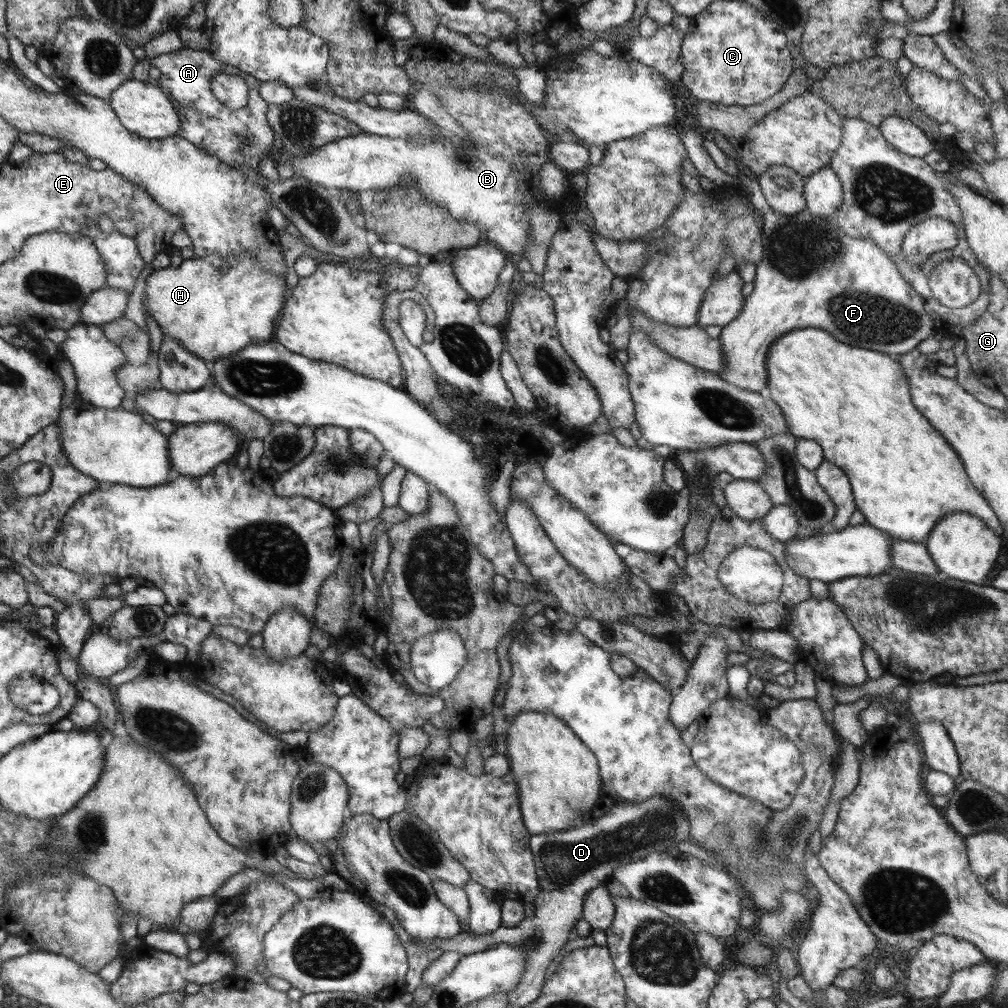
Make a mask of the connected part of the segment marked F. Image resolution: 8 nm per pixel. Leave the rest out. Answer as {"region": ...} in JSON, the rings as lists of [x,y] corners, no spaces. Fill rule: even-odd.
{"region":[[[716,131],[713,142],[726,156],[736,161],[740,186],[763,216],[764,251],[762,260],[759,261],[759,265],[756,265],[754,291],[745,298],[744,308],[736,320],[724,326],[720,336],[717,337],[721,344],[726,368],[717,373],[722,381],[746,391],[768,396],[768,373],[765,367],[767,352],[774,340],[792,330],[820,328],[820,330],[828,331],[836,340],[844,344],[862,346],[862,348],[892,356],[906,354],[914,350],[922,340],[934,336],[937,330],[936,323],[932,316],[926,313],[924,299],[913,291],[910,284],[906,283],[902,272],[884,249],[871,240],[848,236],[835,222],[834,216],[824,219],[810,214],[808,209],[790,216],[777,213],[762,194],[756,174],[743,163],[738,150],[731,147],[728,137]]]}

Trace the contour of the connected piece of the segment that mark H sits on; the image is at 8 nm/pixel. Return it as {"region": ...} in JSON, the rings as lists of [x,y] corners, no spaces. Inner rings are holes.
{"region":[[[240,253],[238,257],[230,257],[228,262],[224,262],[224,259],[217,255],[211,255],[202,259],[194,259],[192,257],[190,260],[183,260],[178,268],[170,266],[160,270],[154,269],[152,274],[146,278],[146,288],[144,290],[146,298],[143,299],[143,307],[146,313],[148,313],[160,327],[163,338],[179,340],[179,343],[183,344],[183,347],[187,348],[188,352],[200,357],[200,360],[207,361],[208,364],[211,364],[216,359],[242,351],[243,348],[252,344],[274,340],[275,324],[278,322],[278,318],[286,304],[286,298],[290,293],[290,289],[286,283],[286,276],[287,272],[278,272],[278,275],[276,275],[274,272],[264,270],[263,262],[260,262],[260,258],[254,258],[252,253]]]}

